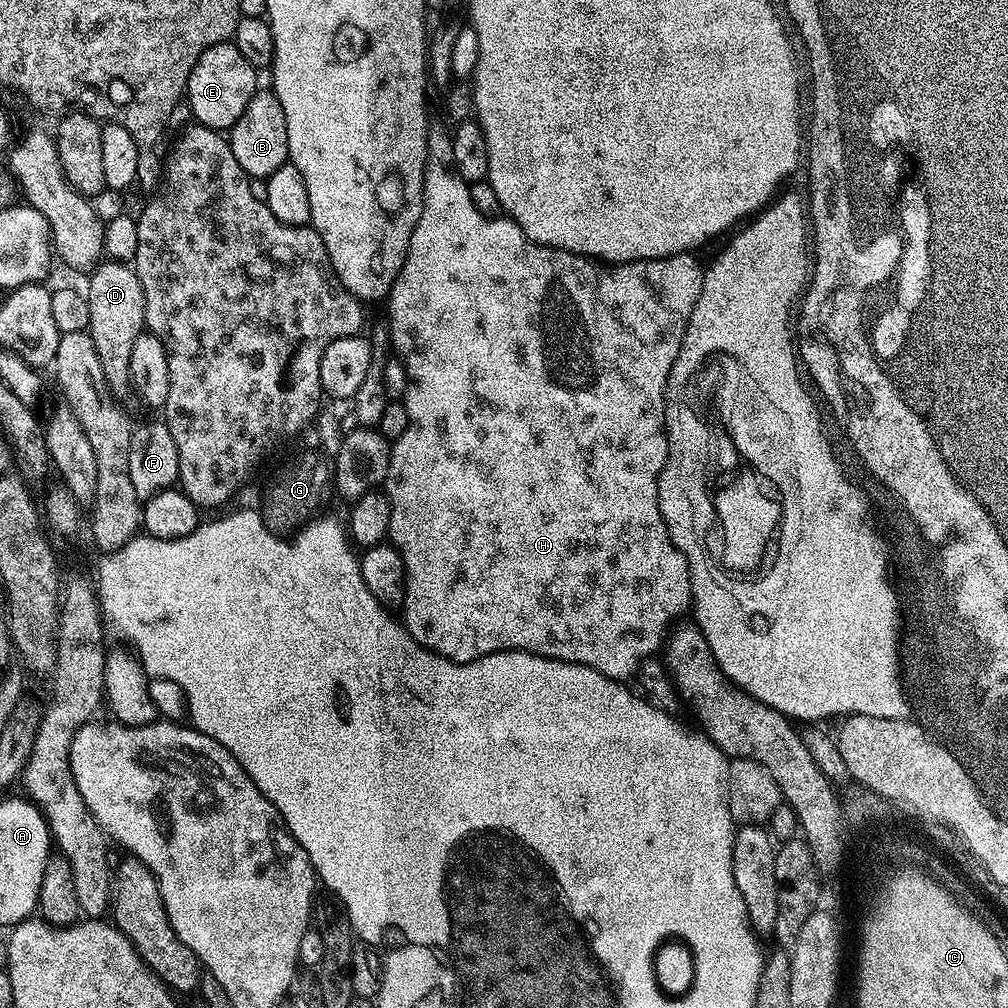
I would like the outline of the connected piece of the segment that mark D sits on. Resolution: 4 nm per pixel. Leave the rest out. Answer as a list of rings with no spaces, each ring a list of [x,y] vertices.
[[[101,262],[91,269],[88,278],[86,295],[90,322],[87,333],[94,342],[94,350],[98,350],[98,362],[102,362],[102,374],[108,383],[108,391],[113,397],[121,398],[130,392],[132,383],[130,349],[134,346],[134,338],[138,338],[138,334],[146,328],[142,282],[138,282],[135,267],[128,262]]]

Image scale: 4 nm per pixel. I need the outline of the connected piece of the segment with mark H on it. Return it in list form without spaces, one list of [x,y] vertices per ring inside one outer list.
[[[429,123],[428,133],[426,134],[422,214],[418,214],[418,226],[414,226],[414,234],[410,234],[410,246],[406,258],[402,262],[402,270],[394,282],[392,291],[386,297],[386,305],[388,304],[386,331],[390,337],[391,347],[396,347],[395,355],[403,362],[404,369],[408,371],[408,391],[402,400],[408,411],[408,425],[406,426],[406,434],[402,434],[402,438],[398,438],[392,444],[392,457],[390,458],[386,481],[386,495],[390,502],[390,526],[388,527],[387,539],[393,548],[399,550],[404,563],[404,603],[402,605],[404,616],[402,615],[402,623],[409,634],[423,648],[428,648],[439,656],[445,656],[447,660],[453,660],[459,664],[465,664],[495,652],[533,652],[551,660],[565,660],[567,664],[590,666],[594,670],[606,674],[611,680],[624,682],[627,681],[627,676],[629,678],[635,677],[636,669],[639,668],[642,661],[661,651],[666,640],[666,633],[669,631],[668,623],[675,616],[680,616],[683,612],[687,613],[692,603],[692,575],[682,550],[678,550],[678,546],[674,546],[666,522],[660,513],[658,478],[661,470],[666,466],[666,458],[668,457],[668,433],[664,427],[664,395],[668,385],[668,375],[674,366],[674,358],[678,358],[678,350],[682,346],[682,338],[686,334],[690,314],[694,314],[694,302],[698,302],[698,294],[702,294],[704,268],[695,260],[697,258],[695,255],[687,252],[674,254],[670,258],[607,265],[599,260],[589,260],[587,256],[579,256],[573,252],[542,246],[538,242],[531,241],[513,220],[507,218],[491,220],[490,217],[483,216],[480,213],[479,206],[476,205],[475,198],[472,197],[471,190],[473,189],[470,184],[453,167],[452,135],[453,133],[447,123]]]

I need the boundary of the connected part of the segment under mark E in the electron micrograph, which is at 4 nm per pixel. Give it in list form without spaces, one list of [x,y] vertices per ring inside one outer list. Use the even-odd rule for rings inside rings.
[[[225,42],[210,46],[194,62],[194,70],[190,70],[188,91],[186,93],[186,108],[192,111],[191,119],[207,128],[230,130],[238,118],[242,118],[242,110],[250,102],[250,98],[258,91],[256,84],[258,70],[242,58],[242,53],[235,44]]]

